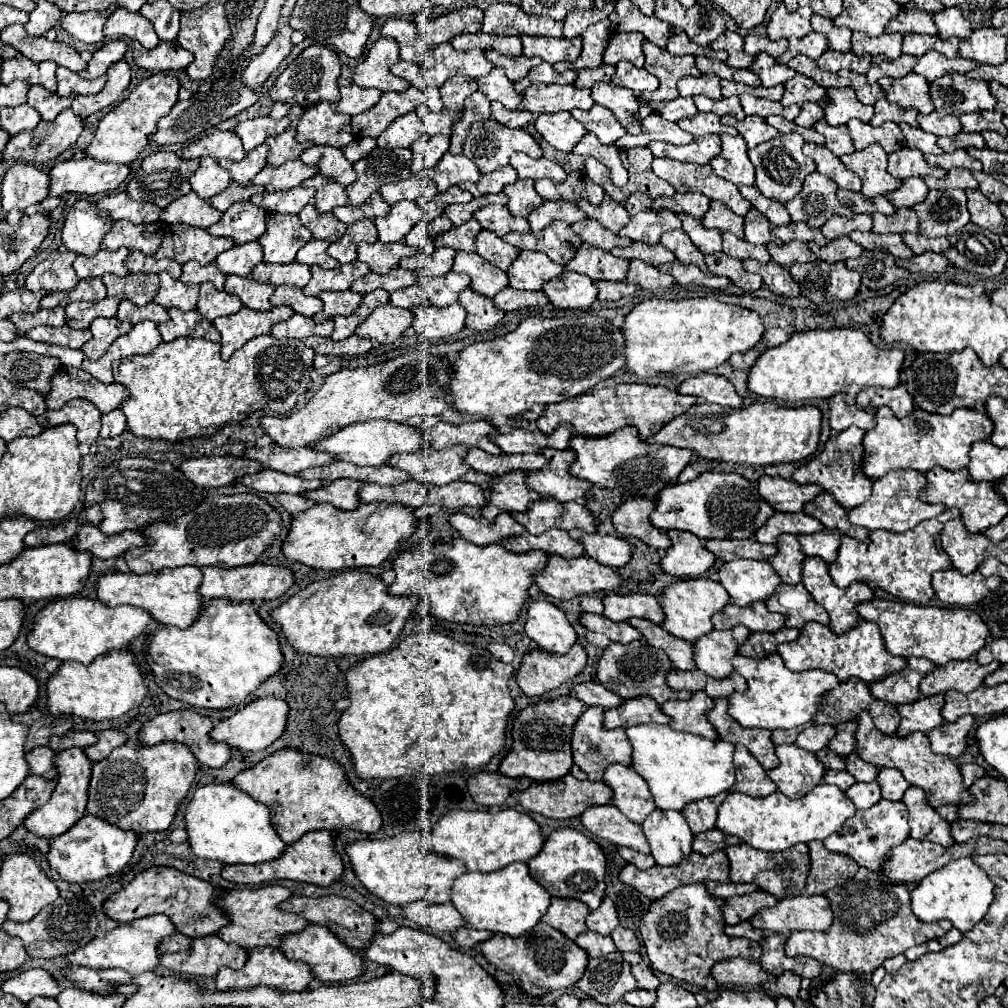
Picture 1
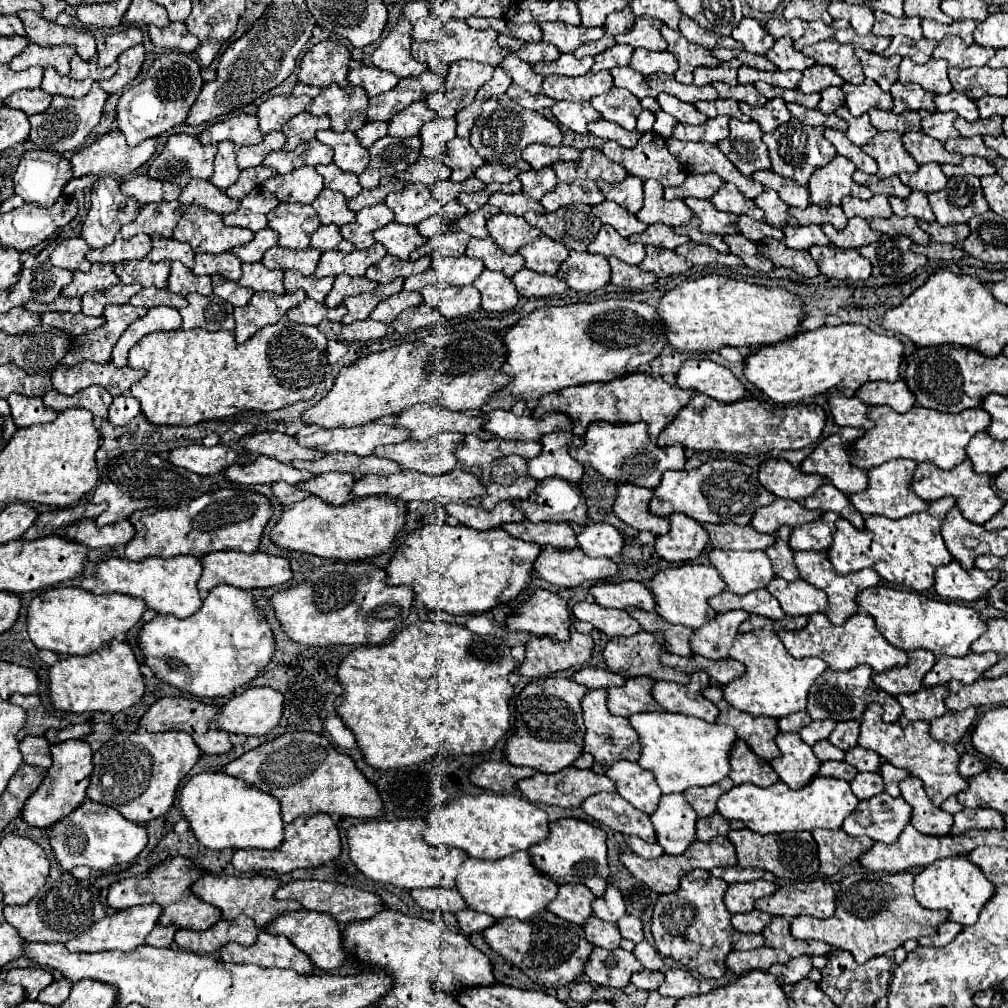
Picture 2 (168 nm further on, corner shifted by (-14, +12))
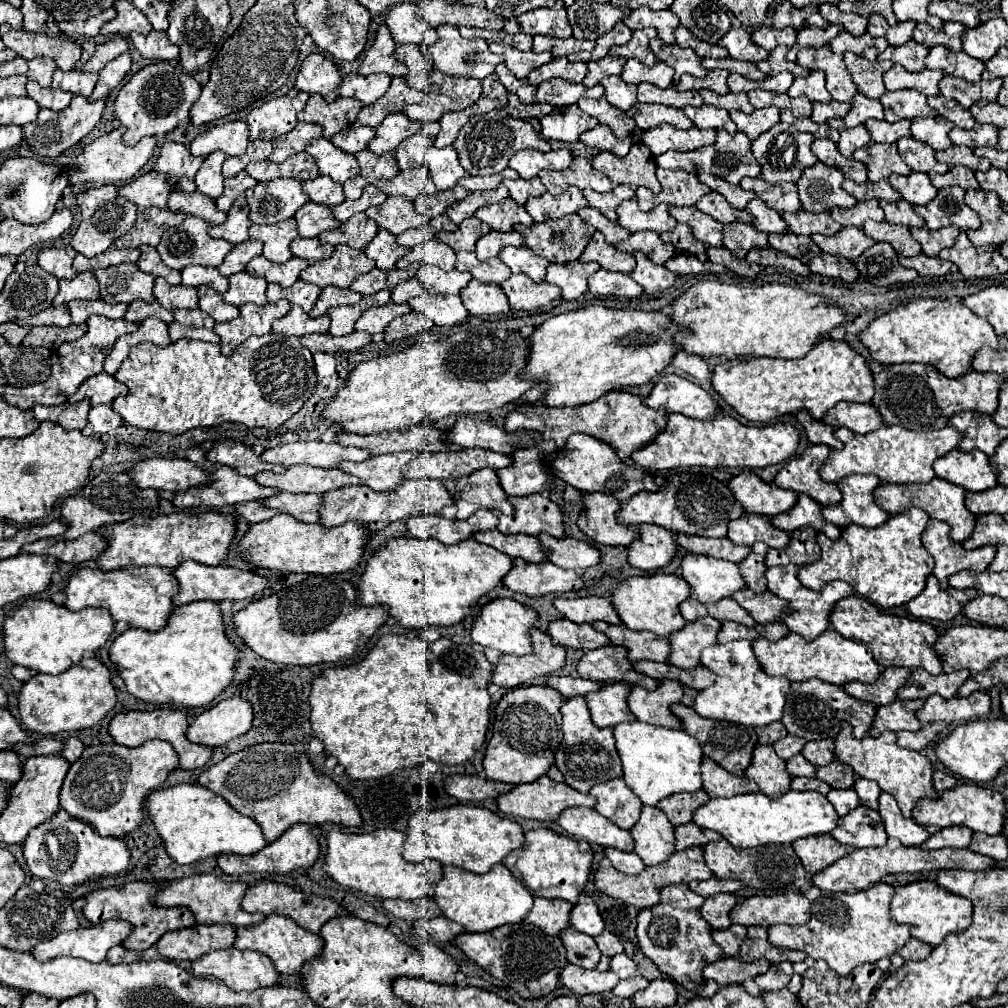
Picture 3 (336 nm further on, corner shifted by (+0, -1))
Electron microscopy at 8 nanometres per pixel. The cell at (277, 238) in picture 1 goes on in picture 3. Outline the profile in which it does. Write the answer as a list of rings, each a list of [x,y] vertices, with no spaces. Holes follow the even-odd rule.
[[[294,218],[282,220],[272,226],[260,226],[260,224],[250,226],[250,238],[260,240],[264,244],[262,256],[272,262],[288,262],[292,258],[290,242],[296,236],[298,236],[298,226]]]

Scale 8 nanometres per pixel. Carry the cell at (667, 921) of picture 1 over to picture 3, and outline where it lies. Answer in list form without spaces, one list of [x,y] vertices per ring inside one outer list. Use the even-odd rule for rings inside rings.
[[[672,884],[662,888],[660,902],[638,914],[638,944],[640,950],[664,972],[670,980],[682,984],[686,990],[694,990],[702,984],[702,970],[706,964],[724,958],[720,946],[712,940],[712,928],[702,918],[700,908],[704,898],[692,892],[686,884]]]

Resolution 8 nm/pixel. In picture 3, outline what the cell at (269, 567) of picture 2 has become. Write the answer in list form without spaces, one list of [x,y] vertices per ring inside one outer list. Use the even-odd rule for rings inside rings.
[[[184,562],[172,572],[180,582],[180,592],[174,596],[174,604],[190,604],[196,600],[248,600],[254,596],[260,596],[266,588],[266,578],[260,574],[254,574],[250,570],[240,570],[232,566],[202,566],[198,562]]]

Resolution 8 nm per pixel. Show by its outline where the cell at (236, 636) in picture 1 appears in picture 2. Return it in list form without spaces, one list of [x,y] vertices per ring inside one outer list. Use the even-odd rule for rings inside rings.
[[[218,585],[206,593],[200,611],[194,615],[186,619],[178,619],[174,615],[156,615],[152,621],[144,623],[138,633],[138,647],[144,663],[164,683],[196,697],[224,697],[234,695],[240,687],[248,687],[250,679],[254,679],[258,671],[270,663],[274,653],[274,635],[268,621],[258,615],[258,607],[250,591]]]

